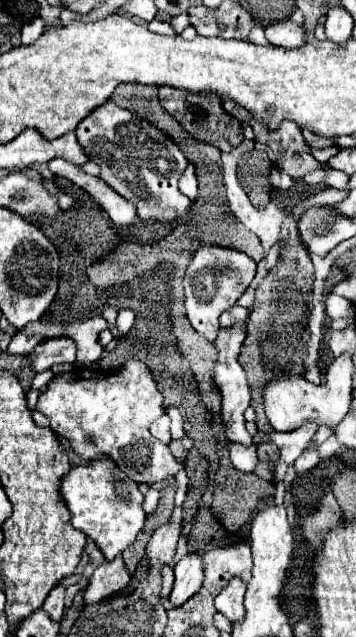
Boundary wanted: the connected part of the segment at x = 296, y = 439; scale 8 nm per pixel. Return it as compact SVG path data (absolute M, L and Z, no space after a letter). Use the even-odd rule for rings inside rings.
M310 422L307 425L303 425L303 427L299 427L299 429L295 429L295 431L277 432L271 429L271 431L266 433L257 431L252 437L255 445L271 442L275 443L280 449L279 461L274 463L274 483L281 481L285 477L287 467L301 455L303 449L307 447L309 439L313 437L313 433L317 429L318 425Z

